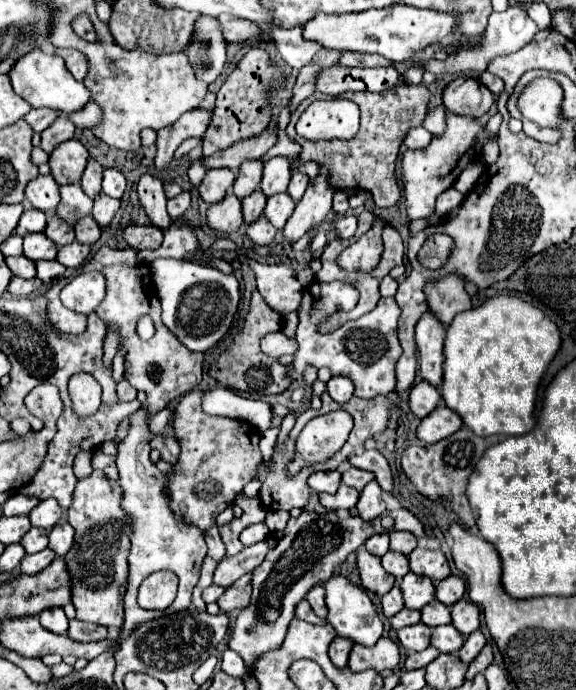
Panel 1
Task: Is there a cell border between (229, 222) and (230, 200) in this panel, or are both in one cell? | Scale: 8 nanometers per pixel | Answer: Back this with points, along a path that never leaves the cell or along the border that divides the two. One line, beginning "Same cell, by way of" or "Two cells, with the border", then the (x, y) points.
Same cell, by way of (230, 211)

